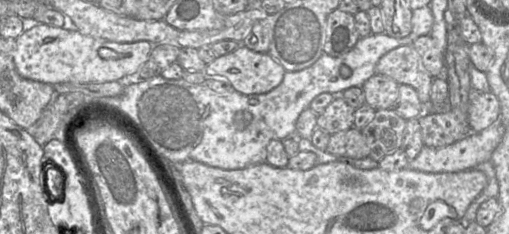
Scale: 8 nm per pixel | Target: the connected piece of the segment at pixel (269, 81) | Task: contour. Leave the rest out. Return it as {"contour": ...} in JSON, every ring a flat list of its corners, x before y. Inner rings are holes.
{"contour":[[240,45,233,52,217,57,204,69,207,77,224,77,243,94,264,94,276,88,286,70,268,53]]}

